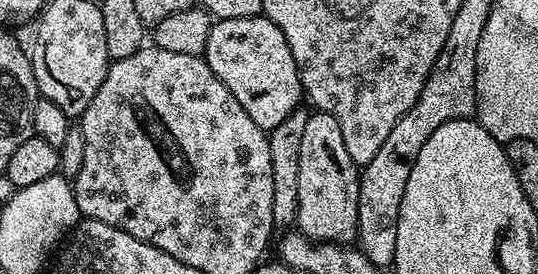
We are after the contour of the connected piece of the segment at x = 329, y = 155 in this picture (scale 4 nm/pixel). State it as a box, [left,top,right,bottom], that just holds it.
[297,111,360,245]

